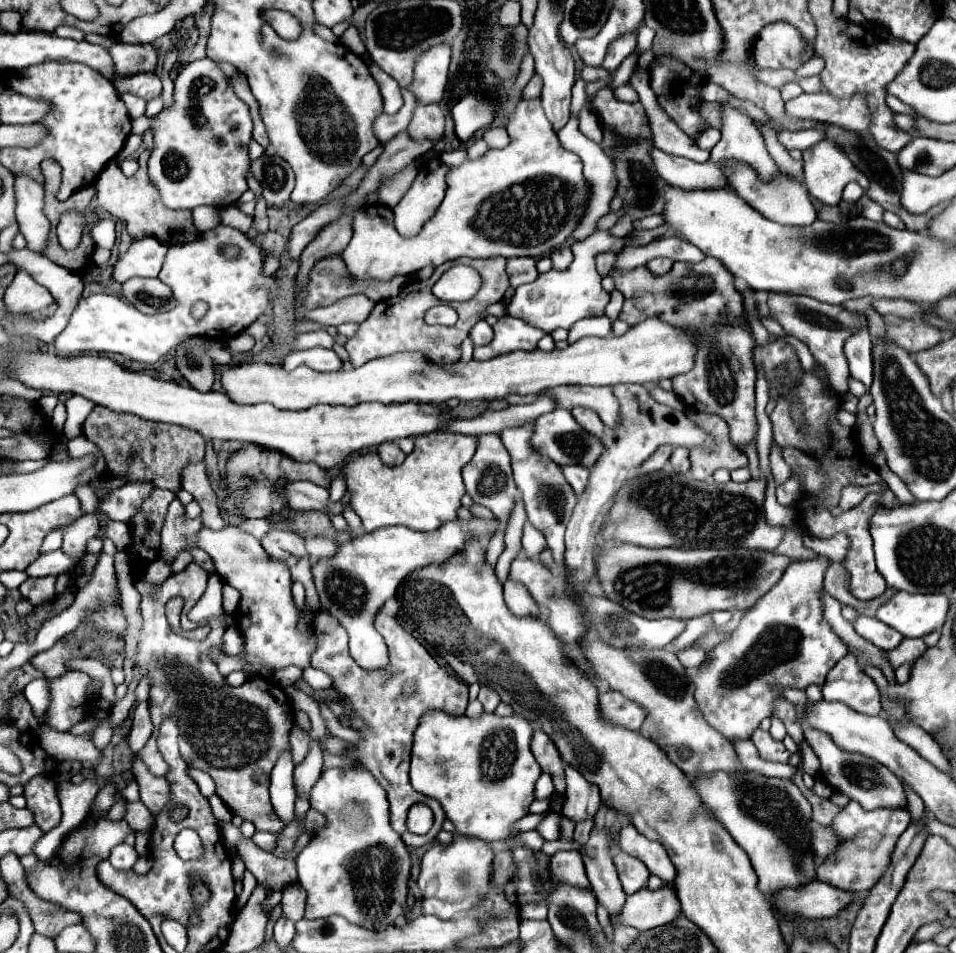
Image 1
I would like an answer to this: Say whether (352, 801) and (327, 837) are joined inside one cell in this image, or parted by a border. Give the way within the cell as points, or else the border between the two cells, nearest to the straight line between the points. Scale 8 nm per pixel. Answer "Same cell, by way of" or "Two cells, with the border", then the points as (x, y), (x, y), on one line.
Same cell, by way of (339, 819)

